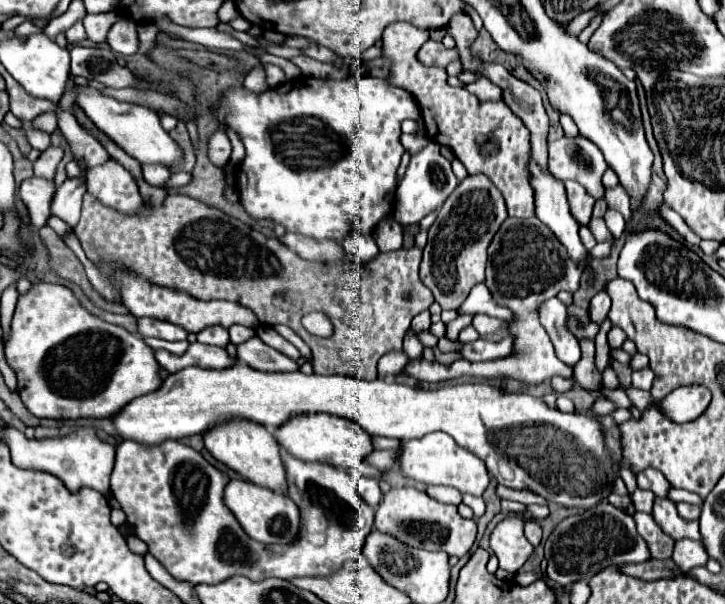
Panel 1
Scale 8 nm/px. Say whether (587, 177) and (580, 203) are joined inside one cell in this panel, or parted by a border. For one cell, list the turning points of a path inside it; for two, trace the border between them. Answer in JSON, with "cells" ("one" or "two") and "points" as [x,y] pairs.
{"cells":"two","points":[[564,183],[567,180],[578,182],[593,198],[596,198],[596,201]]}

